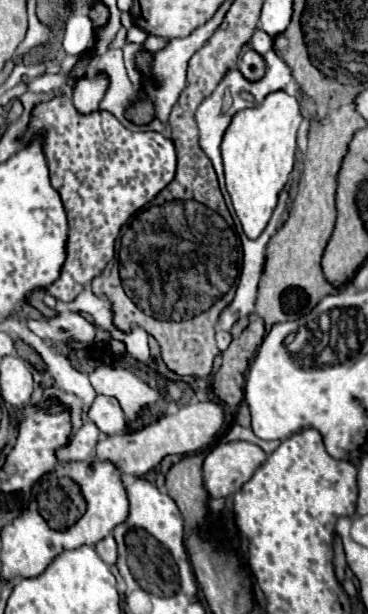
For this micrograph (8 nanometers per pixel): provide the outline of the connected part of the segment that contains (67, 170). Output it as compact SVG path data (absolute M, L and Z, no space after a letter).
M66 94L56 96L52 102L40 104L32 112L30 128L24 142L32 140L36 134L44 134L44 154L50 168L52 186L60 194L66 214L68 214L68 240L66 240L66 260L62 272L54 284L50 284L48 294L56 300L74 300L114 258L114 242L122 224L144 204L148 204L162 188L166 188L176 174L176 150L170 138L160 132L130 132L126 130L110 112L92 112L88 116L80 114L72 98Z

